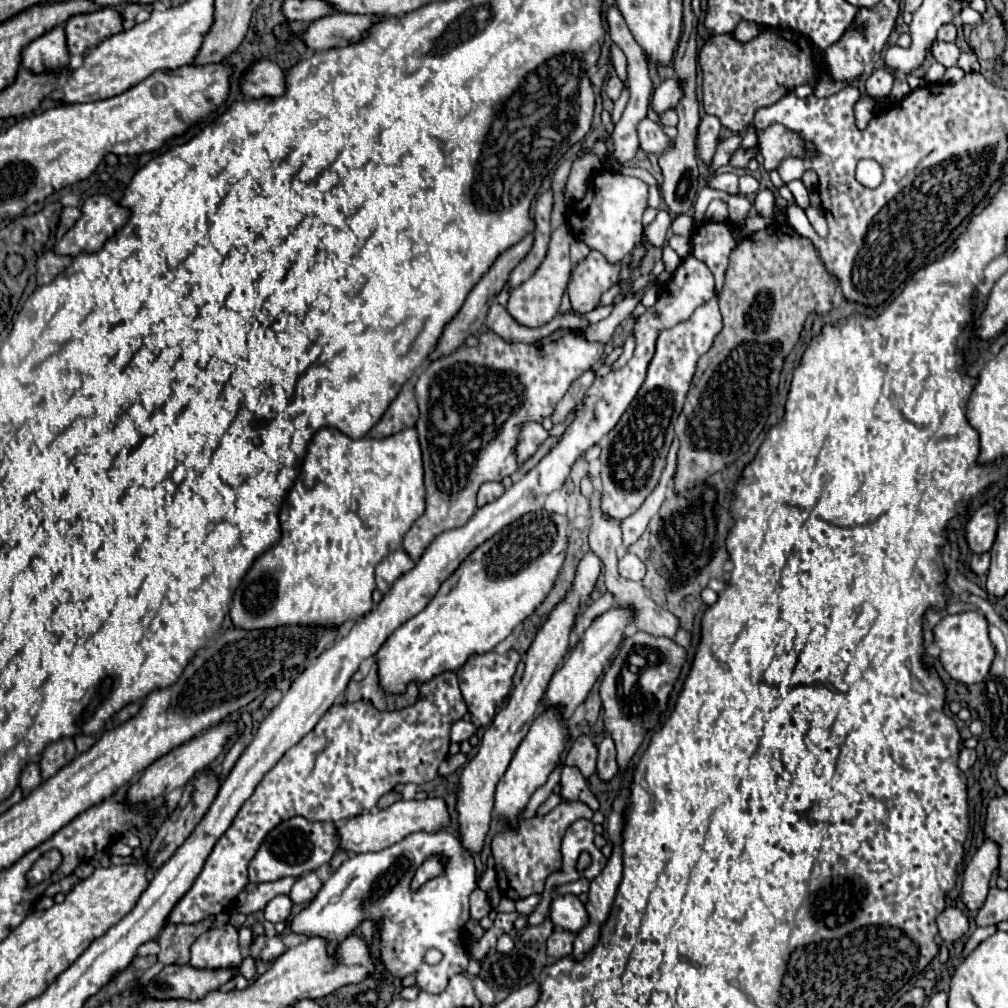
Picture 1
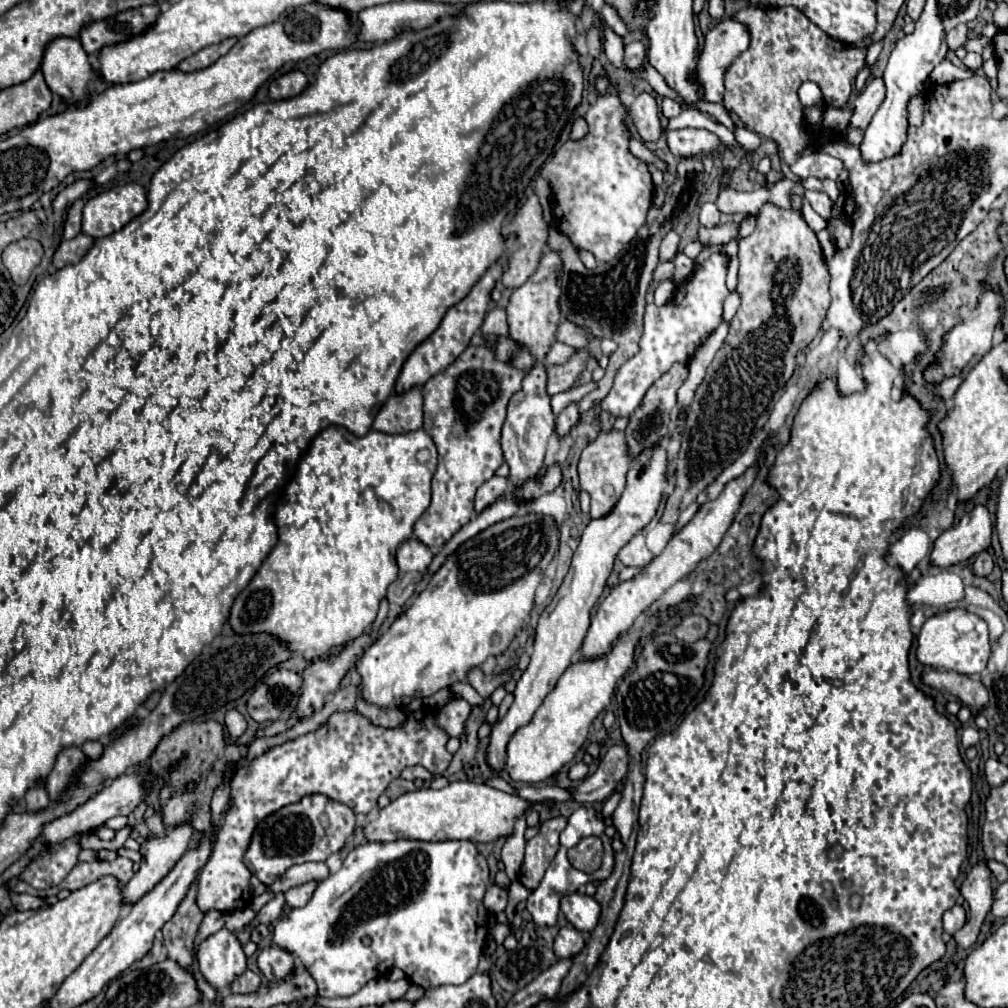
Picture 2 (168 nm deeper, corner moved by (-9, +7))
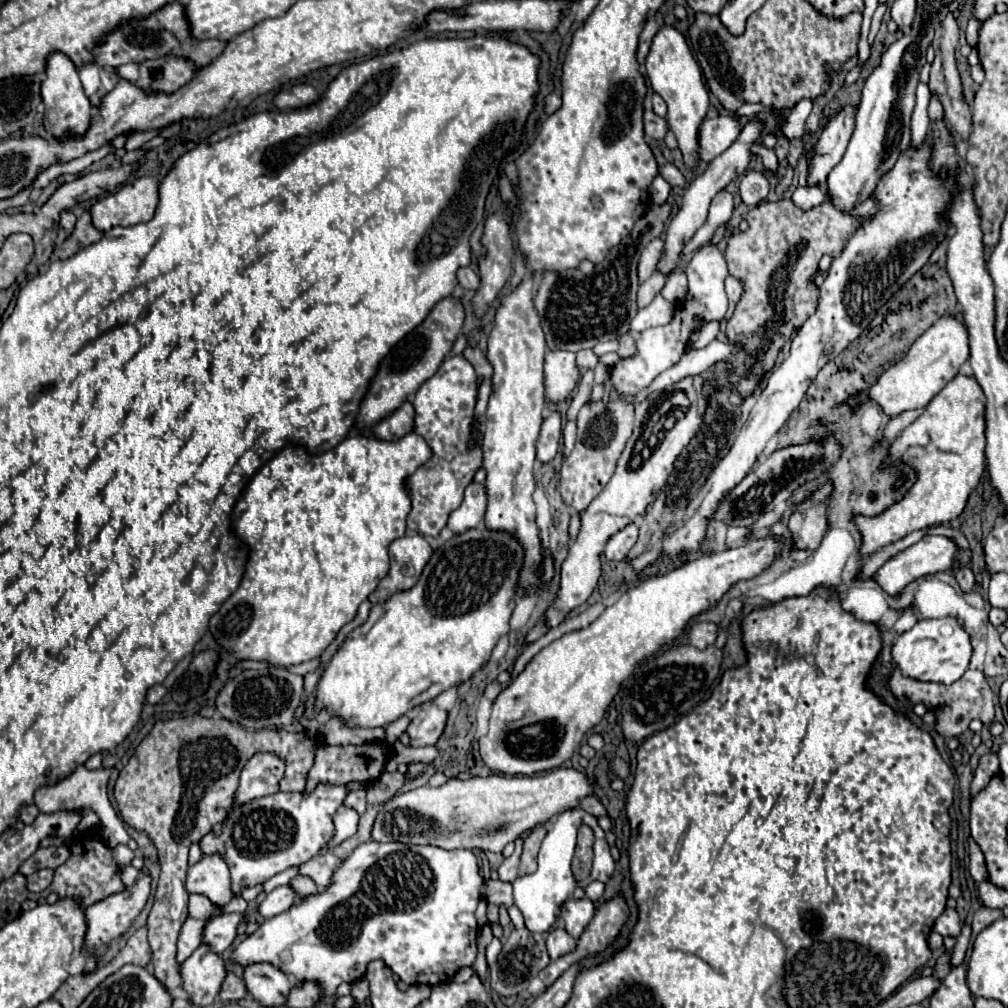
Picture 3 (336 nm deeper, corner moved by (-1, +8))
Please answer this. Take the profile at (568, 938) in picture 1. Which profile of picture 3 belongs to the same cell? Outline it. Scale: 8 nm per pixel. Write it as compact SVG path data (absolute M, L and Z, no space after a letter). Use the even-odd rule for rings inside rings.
M556 928L548 934L546 938L546 948L548 948L548 954L552 960L572 952L572 948L576 948L576 940L562 928Z

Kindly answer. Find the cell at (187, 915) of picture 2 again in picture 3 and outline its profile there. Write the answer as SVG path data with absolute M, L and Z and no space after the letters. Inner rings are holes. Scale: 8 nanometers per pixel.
M200 714L156 722L116 780L114 796L124 822L148 832L162 866L156 902L148 916L148 942L152 948L154 974L168 990L180 986L180 980L168 980L180 978L178 974L168 974L168 968L180 968L176 962L176 944L186 912L178 916L176 910L188 906L188 892L184 886L188 848L226 818L238 788L240 768L258 750L276 752L288 764L284 780L280 782L284 792L300 792L306 788L306 774L314 762L310 734L290 734L284 730L250 732L224 718L204 718Z

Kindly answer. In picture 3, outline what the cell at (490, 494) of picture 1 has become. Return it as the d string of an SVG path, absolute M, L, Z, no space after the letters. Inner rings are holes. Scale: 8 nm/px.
M478 482L468 484L468 488L464 492L464 500L462 500L460 508L456 512L452 512L452 516L448 520L448 526L456 534L466 532L470 528L476 528L484 520L486 502L488 502L486 486L484 484L478 484Z

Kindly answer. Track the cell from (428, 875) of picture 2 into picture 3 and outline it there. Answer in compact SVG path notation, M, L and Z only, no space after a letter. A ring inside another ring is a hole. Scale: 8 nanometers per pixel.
M368 840L368 842L360 844L334 870L332 882L330 882L328 888L324 888L324 890L320 890L316 894L304 896L298 902L294 902L290 910L280 912L274 918L268 918L252 936L248 936L246 940L240 942L240 946L232 954L232 960L238 962L238 964L242 964L242 966L248 966L248 964L254 964L254 962L270 962L270 964L278 966L280 970L284 970L286 974L292 974L296 980L308 980L308 982L320 984L324 996L334 996L336 990L338 990L338 986L342 982L350 982L352 984L356 980L360 980L366 974L366 966L372 960L384 960L386 966L392 968L392 972L398 974L400 980L406 982L406 984L428 984L428 986L434 986L434 984L452 980L454 974L460 968L472 966L474 960L476 960L478 922L476 922L474 912L476 912L476 906L480 902L480 896L482 896L482 884L484 884L484 878L480 876L480 868L478 868L478 862L476 862L476 856L474 856L472 850L444 850L444 848L436 848L436 846L412 846L412 844L402 844L402 842L382 844L382 842Z

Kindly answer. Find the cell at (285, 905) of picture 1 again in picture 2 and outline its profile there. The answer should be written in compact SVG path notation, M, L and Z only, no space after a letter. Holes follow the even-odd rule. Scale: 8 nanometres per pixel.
M280 893L280 895L276 895L270 903L266 903L266 905L256 913L256 917L248 923L248 927L256 927L256 925L260 925L260 923L270 925L270 923L274 923L276 919L280 919L282 911L284 911L284 895Z

